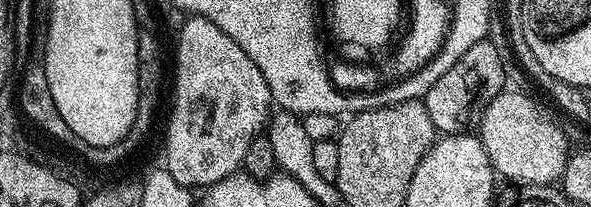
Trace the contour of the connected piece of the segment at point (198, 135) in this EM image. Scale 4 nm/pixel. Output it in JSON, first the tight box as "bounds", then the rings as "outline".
{"bounds":[164,16,271,190],"outline":[[[190,16],[184,22],[183,28],[176,32],[176,38],[178,38],[178,49],[174,52],[174,109],[171,110],[170,121],[166,124],[166,160],[164,160],[164,167],[170,171],[172,178],[176,178],[176,182],[180,182],[185,188],[194,190],[197,189],[197,184],[209,186],[233,176],[245,165],[246,155],[252,146],[252,142],[263,135],[264,129],[271,120],[271,88],[268,86],[268,82],[264,82],[264,74],[260,74],[260,68],[256,66],[256,62],[252,62],[252,58],[248,58],[248,54],[244,54],[244,50],[240,50],[238,43],[232,38],[228,38],[228,34],[224,34],[224,30],[220,30],[220,26],[216,26],[216,22],[212,22],[203,16]]]}

